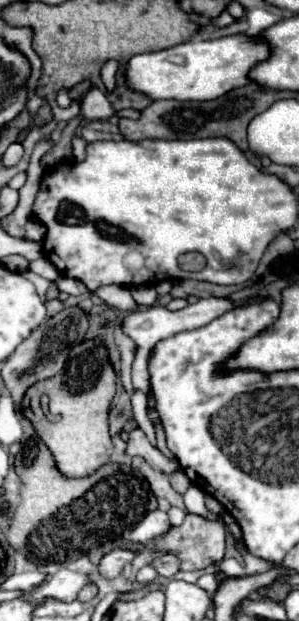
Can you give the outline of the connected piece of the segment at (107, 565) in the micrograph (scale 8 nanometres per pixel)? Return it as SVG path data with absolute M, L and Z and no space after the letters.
M113 550L101 558L99 572L107 578L115 578L121 572L121 568L127 562L131 562L133 558L135 558L135 552L131 552L131 550Z

